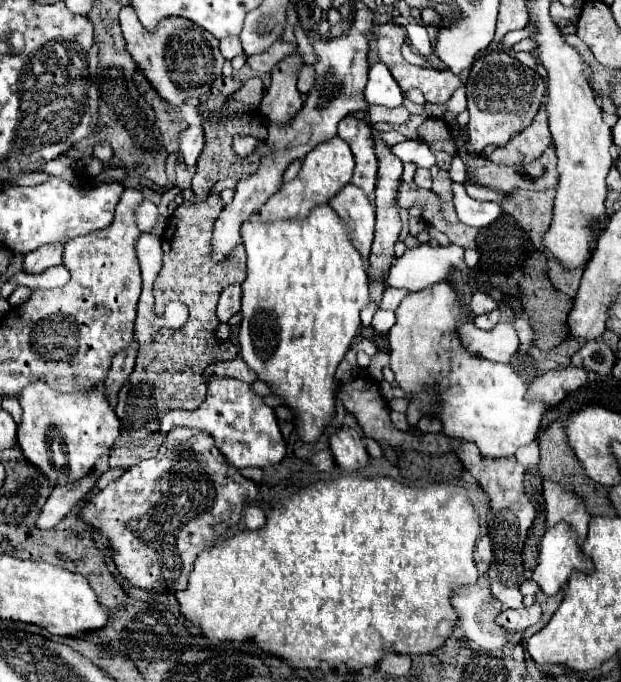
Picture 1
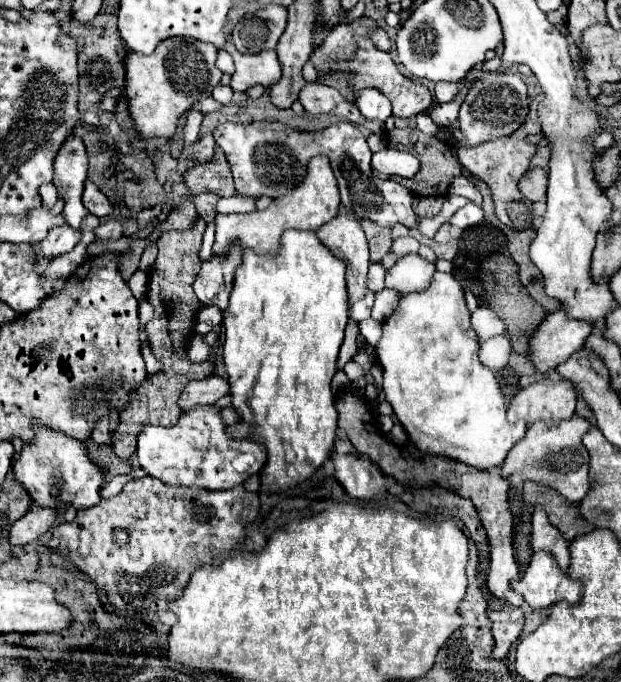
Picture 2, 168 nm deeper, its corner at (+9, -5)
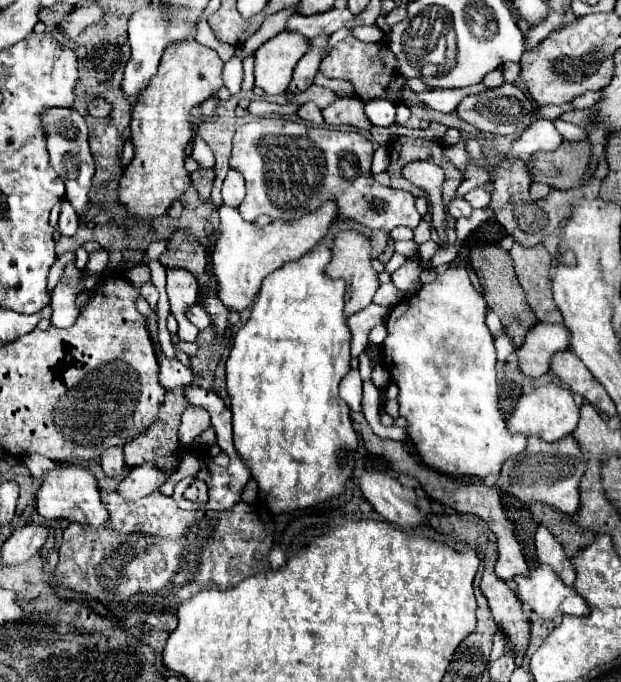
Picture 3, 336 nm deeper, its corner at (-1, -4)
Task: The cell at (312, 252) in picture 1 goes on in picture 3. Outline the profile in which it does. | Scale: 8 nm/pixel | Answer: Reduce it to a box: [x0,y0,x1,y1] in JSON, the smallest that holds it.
[226,243,358,514]

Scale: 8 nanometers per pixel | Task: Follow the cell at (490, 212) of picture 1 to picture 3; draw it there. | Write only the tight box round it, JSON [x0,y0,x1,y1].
[448,199,472,219]

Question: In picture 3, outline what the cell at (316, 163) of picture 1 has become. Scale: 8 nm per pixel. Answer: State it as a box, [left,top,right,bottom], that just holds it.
[212,199,338,311]

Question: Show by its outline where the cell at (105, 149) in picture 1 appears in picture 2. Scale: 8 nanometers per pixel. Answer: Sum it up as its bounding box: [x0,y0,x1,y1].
[84,182,114,218]

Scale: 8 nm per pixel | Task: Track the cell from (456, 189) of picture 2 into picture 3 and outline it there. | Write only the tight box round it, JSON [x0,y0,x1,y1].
[464,187,490,207]

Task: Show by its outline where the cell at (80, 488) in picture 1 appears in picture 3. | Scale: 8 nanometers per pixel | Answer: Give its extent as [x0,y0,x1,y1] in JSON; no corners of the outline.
[2,525,48,565]

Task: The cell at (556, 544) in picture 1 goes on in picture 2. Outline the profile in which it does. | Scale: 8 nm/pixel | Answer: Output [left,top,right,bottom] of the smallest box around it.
[514,552,582,608]

